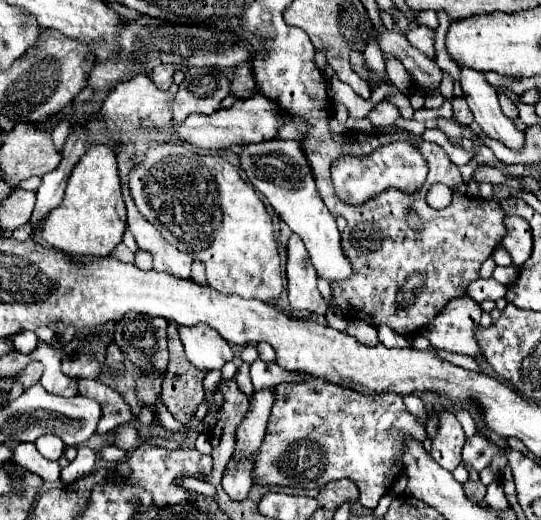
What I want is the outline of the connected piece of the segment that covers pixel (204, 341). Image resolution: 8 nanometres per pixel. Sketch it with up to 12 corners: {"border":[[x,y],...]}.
{"border":[[177,327],[187,359],[221,369],[233,359],[211,327]]}

